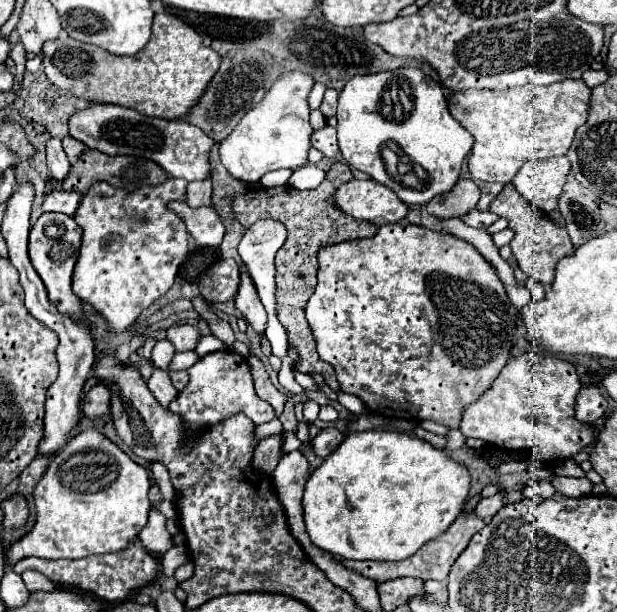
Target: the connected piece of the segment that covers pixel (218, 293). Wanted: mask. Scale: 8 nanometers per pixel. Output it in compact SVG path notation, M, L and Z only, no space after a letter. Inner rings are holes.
M232 258L218 260L202 278L200 292L210 302L226 302L236 296L240 286L240 270Z

